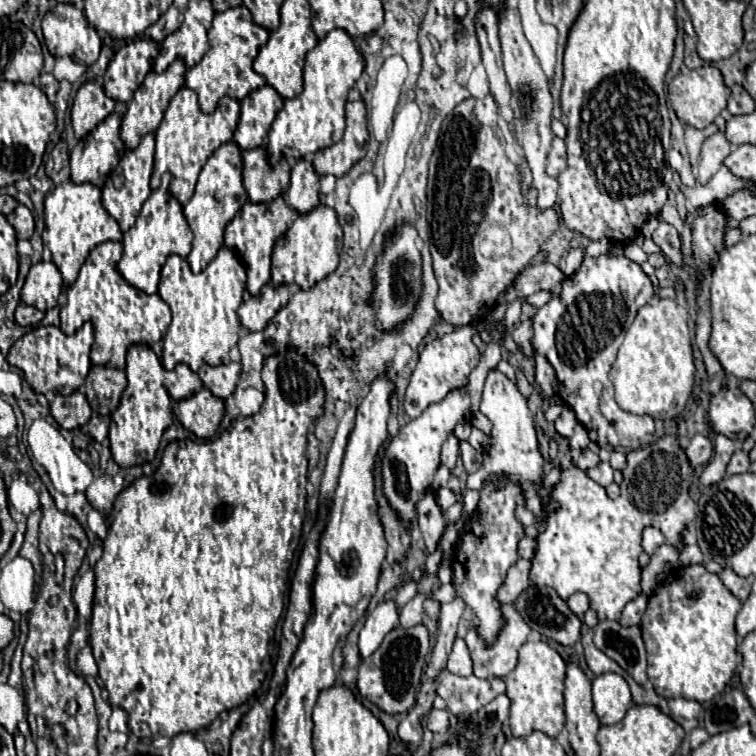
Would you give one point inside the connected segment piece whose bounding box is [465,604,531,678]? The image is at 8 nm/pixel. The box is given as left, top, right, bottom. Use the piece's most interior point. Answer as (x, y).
(500, 659)

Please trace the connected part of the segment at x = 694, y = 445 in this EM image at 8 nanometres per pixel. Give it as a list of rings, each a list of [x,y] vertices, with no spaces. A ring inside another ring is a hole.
[[[697,434],[689,440],[689,446],[685,448],[685,452],[687,452],[693,466],[705,466],[713,456],[713,444],[707,436]]]

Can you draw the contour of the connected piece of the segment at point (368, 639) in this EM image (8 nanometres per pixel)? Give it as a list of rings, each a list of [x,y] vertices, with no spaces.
[[[383,600],[377,604],[377,608],[367,616],[365,626],[359,634],[359,650],[361,656],[371,656],[379,644],[383,642],[385,634],[391,632],[399,624],[399,608],[395,600]]]

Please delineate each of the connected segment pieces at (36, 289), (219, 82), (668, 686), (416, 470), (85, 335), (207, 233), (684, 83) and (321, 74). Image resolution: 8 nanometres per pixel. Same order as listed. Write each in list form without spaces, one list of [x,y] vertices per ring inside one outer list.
[[[39,262],[31,266],[25,286],[21,290],[21,302],[35,306],[41,312],[55,308],[59,294],[63,292],[63,278],[53,262]]]
[[[245,6],[229,8],[225,12],[215,14],[213,26],[209,28],[211,48],[203,56],[203,60],[199,64],[195,64],[193,68],[189,68],[185,74],[185,86],[197,92],[199,106],[205,114],[213,112],[217,108],[217,102],[223,96],[243,100],[243,96],[247,96],[255,88],[265,86],[265,78],[253,70],[253,60],[255,60],[259,48],[267,40],[269,40],[269,32],[253,22],[253,16]]]
[[[701,564],[675,568],[653,590],[641,632],[647,648],[647,674],[657,696],[707,702],[723,692],[741,664],[735,632],[739,608],[741,602],[727,592],[719,576],[707,572]]]
[[[493,340],[487,344],[485,354],[481,356],[481,362],[477,364],[475,372],[467,376],[467,384],[463,388],[455,388],[455,392],[447,394],[447,400],[441,400],[439,404],[431,404],[421,416],[407,422],[395,438],[391,438],[391,444],[385,450],[381,472],[383,472],[383,488],[385,496],[389,498],[391,508],[405,520],[415,524],[415,506],[419,498],[433,490],[433,476],[439,466],[439,452],[441,444],[449,436],[449,432],[455,428],[459,418],[465,418],[467,414],[473,414],[479,410],[479,400],[483,394],[483,384],[487,378],[487,372],[501,360],[501,348]]]
[[[83,324],[73,336],[63,334],[57,326],[35,326],[31,332],[21,336],[7,354],[7,362],[23,370],[27,384],[37,394],[57,392],[61,396],[69,396],[85,384],[85,376],[91,368],[89,350],[93,344],[93,326]]]
[[[233,142],[221,144],[213,156],[207,160],[207,164],[203,166],[197,186],[195,186],[195,194],[189,200],[187,206],[183,206],[183,214],[189,222],[189,228],[193,232],[193,250],[187,256],[187,262],[191,264],[193,272],[201,272],[219,252],[219,248],[223,246],[223,232],[225,226],[233,220],[235,212],[239,212],[239,208],[249,200],[247,192],[243,188],[243,180],[241,180],[241,170],[243,170],[243,160],[241,160],[241,148]]]
[[[701,66],[683,74],[677,74],[669,82],[669,102],[677,114],[677,118],[683,124],[689,124],[693,128],[707,128],[715,116],[721,114],[721,110],[727,106],[729,88],[723,82],[721,72],[715,66]]]
[[[333,30],[319,40],[305,58],[303,92],[297,98],[285,100],[283,110],[277,114],[269,130],[265,148],[271,152],[271,160],[279,160],[279,156],[287,156],[287,160],[301,160],[307,154],[315,154],[343,138],[347,92],[359,80],[363,66],[363,56],[345,30]]]

